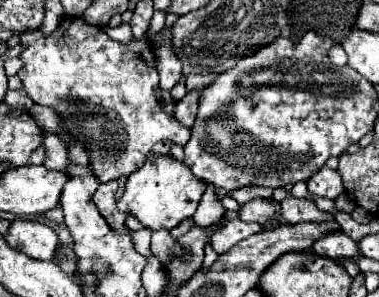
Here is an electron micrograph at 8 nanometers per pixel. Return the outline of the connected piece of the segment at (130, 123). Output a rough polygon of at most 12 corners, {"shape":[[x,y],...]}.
{"shape":[[65,18],[23,32],[27,96],[99,182],[189,130],[155,96],[147,36]]}

